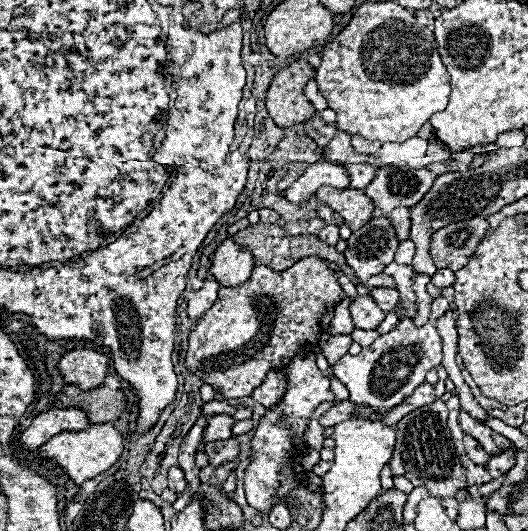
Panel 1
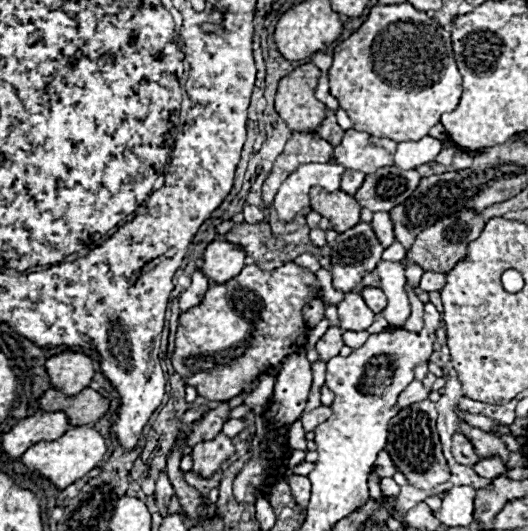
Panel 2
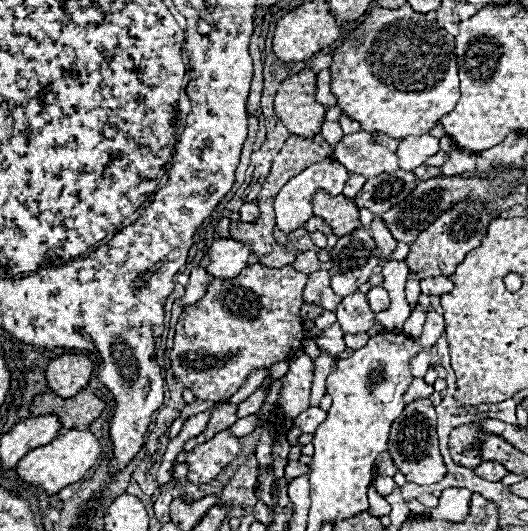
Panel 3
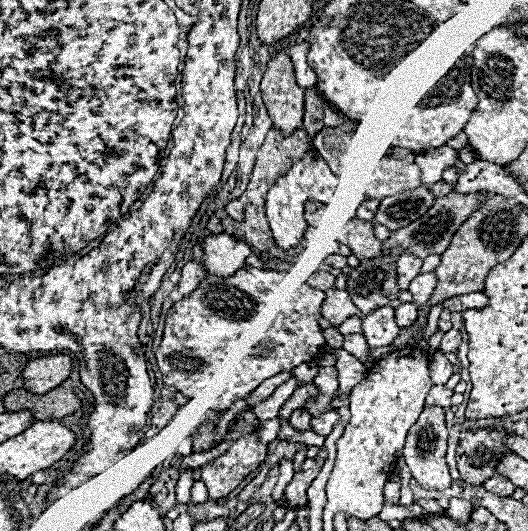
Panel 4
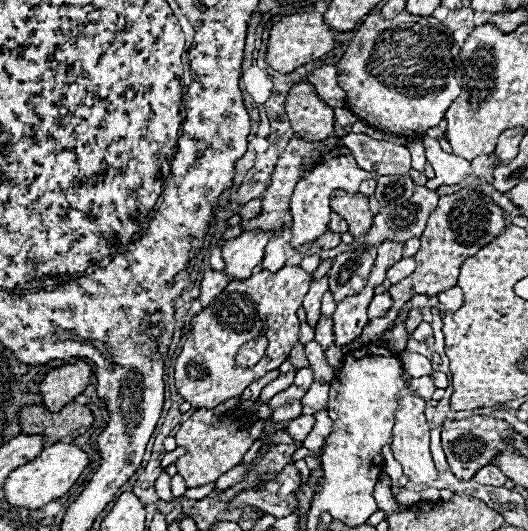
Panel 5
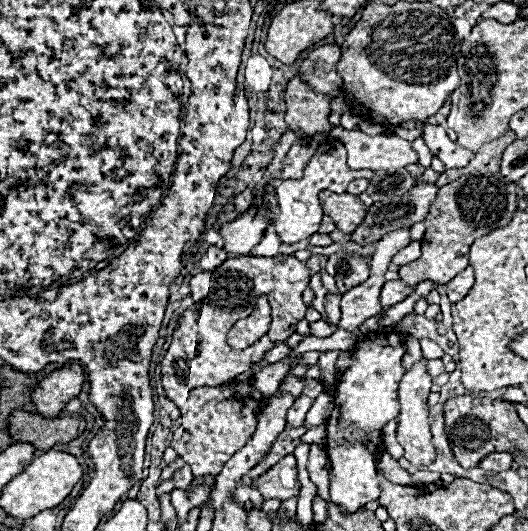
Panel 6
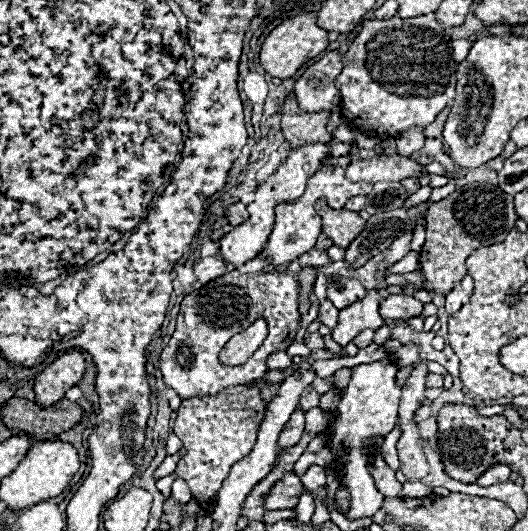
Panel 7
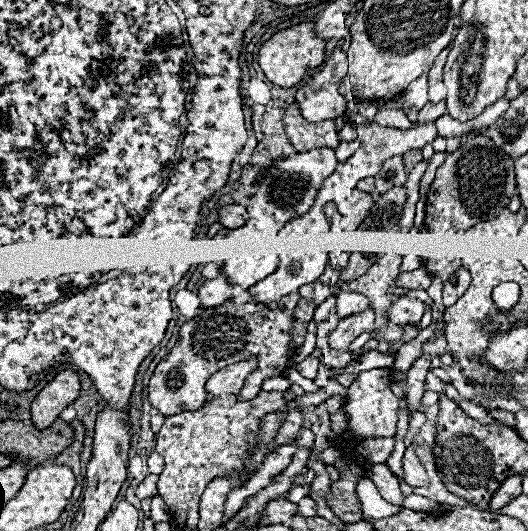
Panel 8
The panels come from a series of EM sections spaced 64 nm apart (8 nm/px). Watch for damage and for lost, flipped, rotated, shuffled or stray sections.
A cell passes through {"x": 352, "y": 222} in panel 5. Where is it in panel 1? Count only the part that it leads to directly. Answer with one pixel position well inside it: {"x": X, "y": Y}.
{"x": 354, "y": 206}

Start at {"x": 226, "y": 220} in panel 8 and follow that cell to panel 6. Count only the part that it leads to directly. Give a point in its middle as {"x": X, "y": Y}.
{"x": 243, "y": 202}

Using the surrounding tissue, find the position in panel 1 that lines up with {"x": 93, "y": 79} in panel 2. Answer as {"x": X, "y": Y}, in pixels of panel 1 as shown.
{"x": 81, "y": 79}

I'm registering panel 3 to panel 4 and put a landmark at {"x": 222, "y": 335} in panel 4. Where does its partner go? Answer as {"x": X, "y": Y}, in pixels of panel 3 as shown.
{"x": 225, "y": 335}

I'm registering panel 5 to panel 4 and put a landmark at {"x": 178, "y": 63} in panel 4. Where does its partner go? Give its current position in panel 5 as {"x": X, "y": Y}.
{"x": 182, "y": 71}

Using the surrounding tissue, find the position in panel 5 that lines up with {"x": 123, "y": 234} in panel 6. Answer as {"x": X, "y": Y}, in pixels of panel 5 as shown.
{"x": 129, "y": 232}

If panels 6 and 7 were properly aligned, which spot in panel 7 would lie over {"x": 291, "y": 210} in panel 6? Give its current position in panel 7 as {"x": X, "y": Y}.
{"x": 288, "y": 223}

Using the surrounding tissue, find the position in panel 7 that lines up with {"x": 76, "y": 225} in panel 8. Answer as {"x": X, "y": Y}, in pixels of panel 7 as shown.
{"x": 75, "y": 228}

